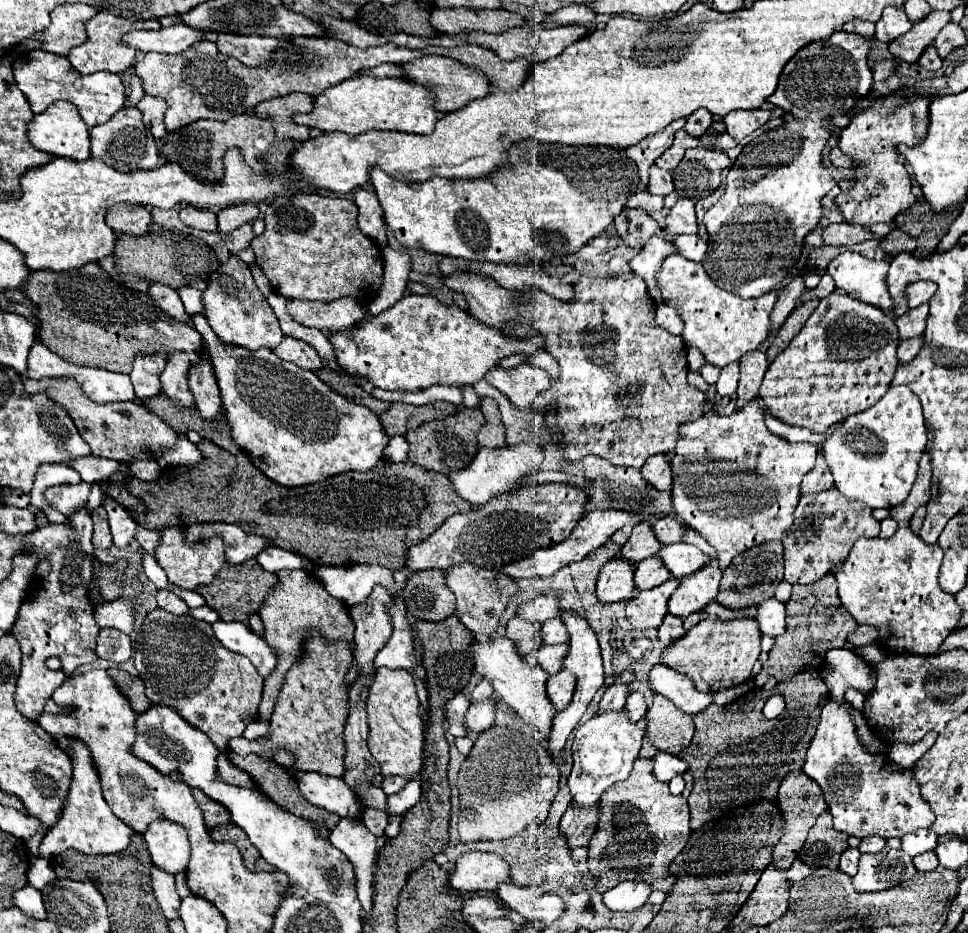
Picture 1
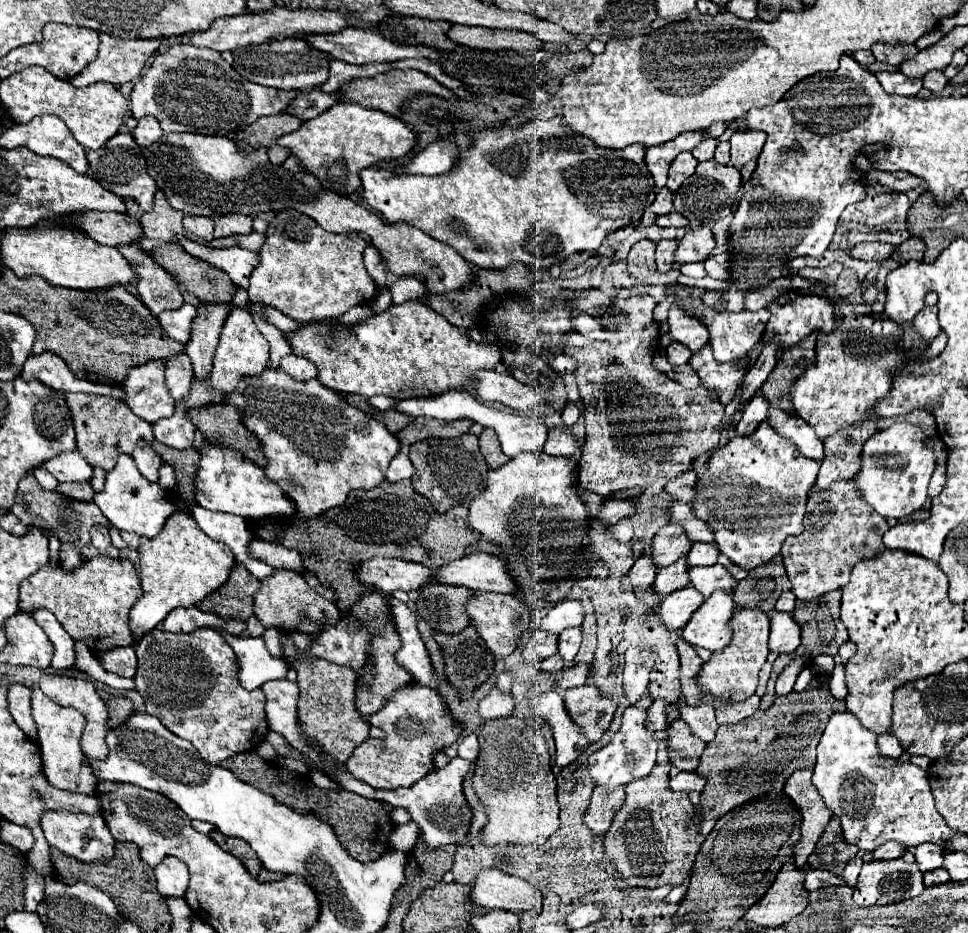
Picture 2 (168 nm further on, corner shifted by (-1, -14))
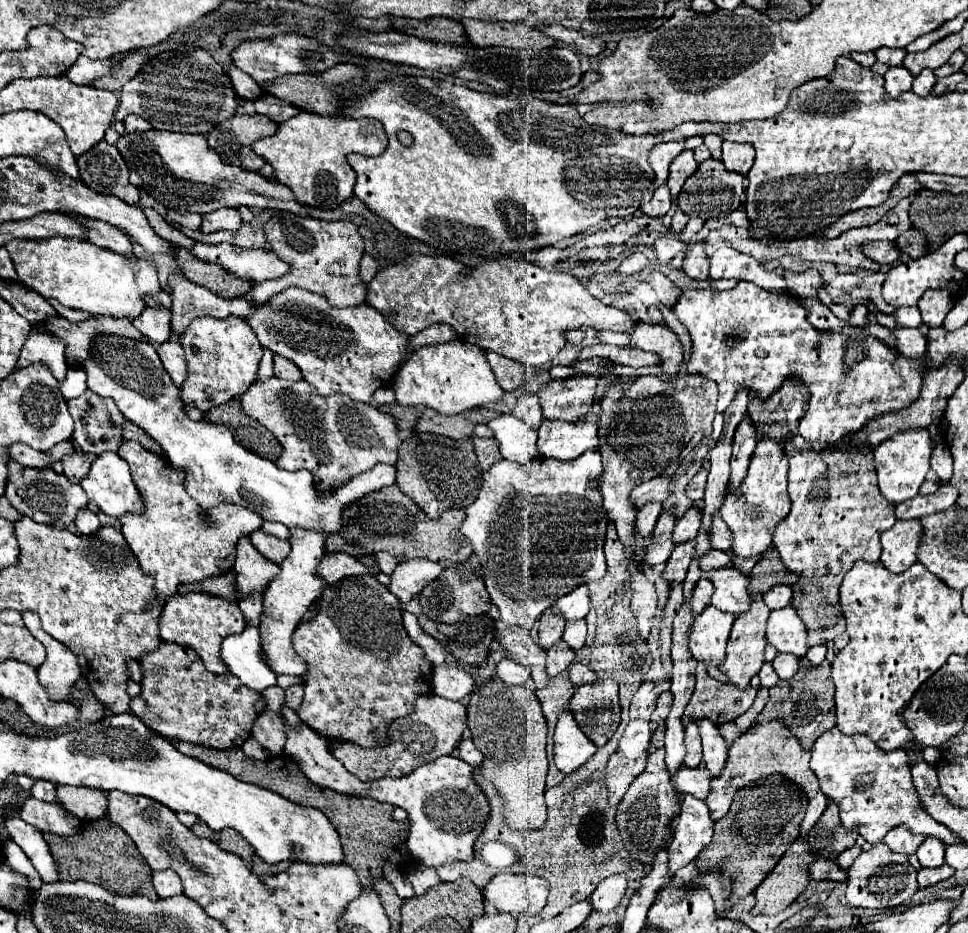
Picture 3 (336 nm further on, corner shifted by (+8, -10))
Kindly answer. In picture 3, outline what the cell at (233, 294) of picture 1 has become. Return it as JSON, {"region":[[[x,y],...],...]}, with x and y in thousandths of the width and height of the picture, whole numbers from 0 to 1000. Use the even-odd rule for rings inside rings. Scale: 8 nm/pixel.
{"region":[[[248,340],[233,342],[200,342],[186,361],[186,370],[194,387],[194,404],[188,413],[188,430],[200,432],[205,438],[215,441],[242,426],[248,426],[264,408],[271,372],[260,350]]]}

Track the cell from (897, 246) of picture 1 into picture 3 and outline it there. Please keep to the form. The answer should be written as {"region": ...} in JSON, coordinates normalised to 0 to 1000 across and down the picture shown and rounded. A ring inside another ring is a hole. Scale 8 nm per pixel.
{"region":[[[940,245],[940,248],[932,250],[932,252],[926,256],[926,263],[928,263],[928,267],[930,267],[932,271],[940,273],[942,278],[957,273],[957,265],[959,265],[955,250],[948,248],[948,245]]]}

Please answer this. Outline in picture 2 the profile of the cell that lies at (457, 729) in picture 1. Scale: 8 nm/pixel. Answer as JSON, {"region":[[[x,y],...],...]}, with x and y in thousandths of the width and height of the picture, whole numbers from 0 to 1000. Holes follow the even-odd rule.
{"region":[[[485,786],[478,790],[478,794],[474,796],[474,811],[482,814],[482,816],[491,816],[495,807],[495,794],[491,786]]]}

